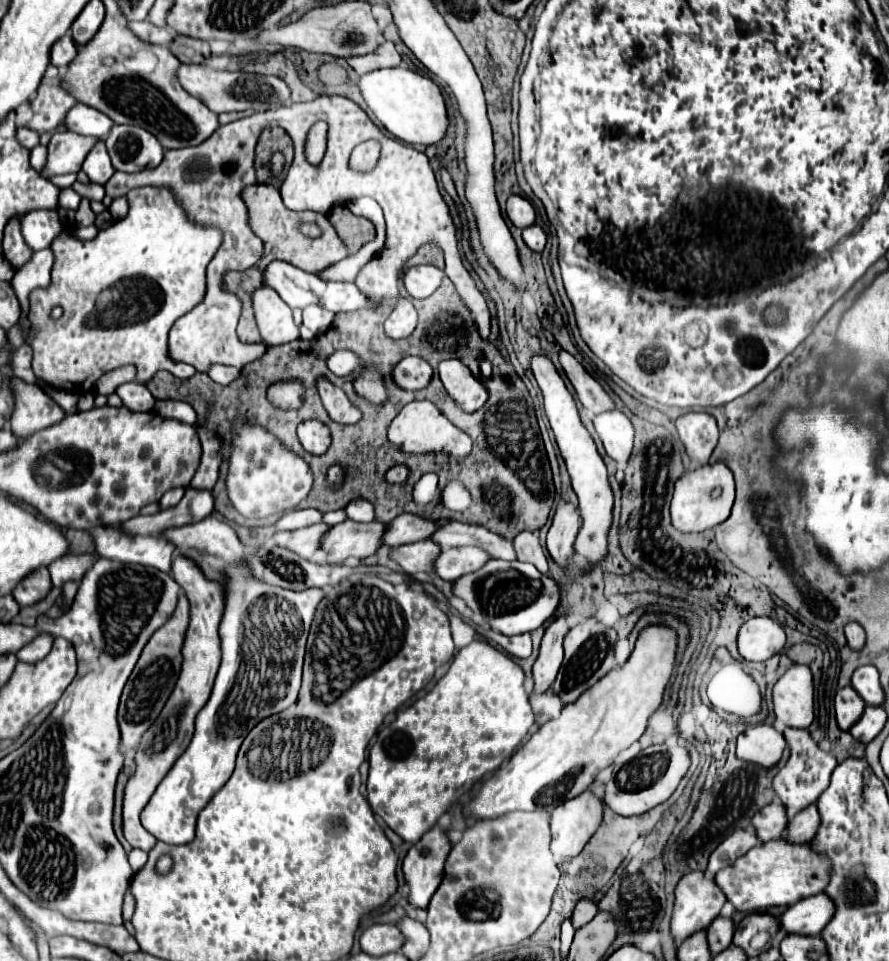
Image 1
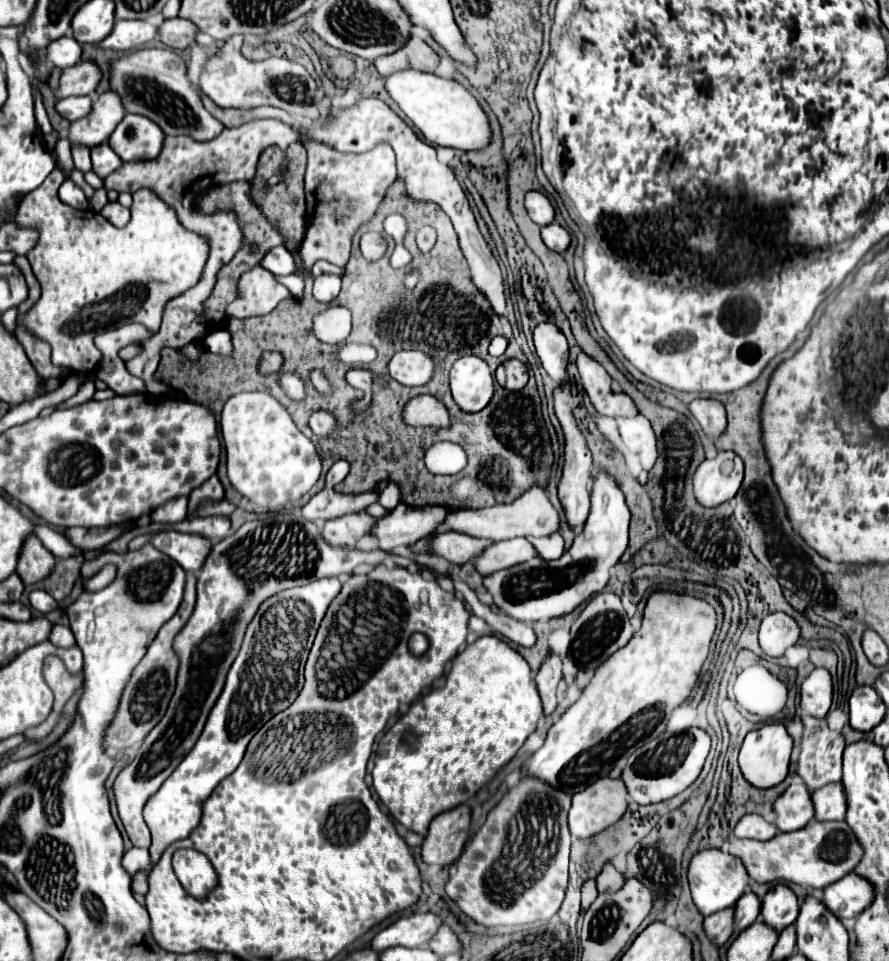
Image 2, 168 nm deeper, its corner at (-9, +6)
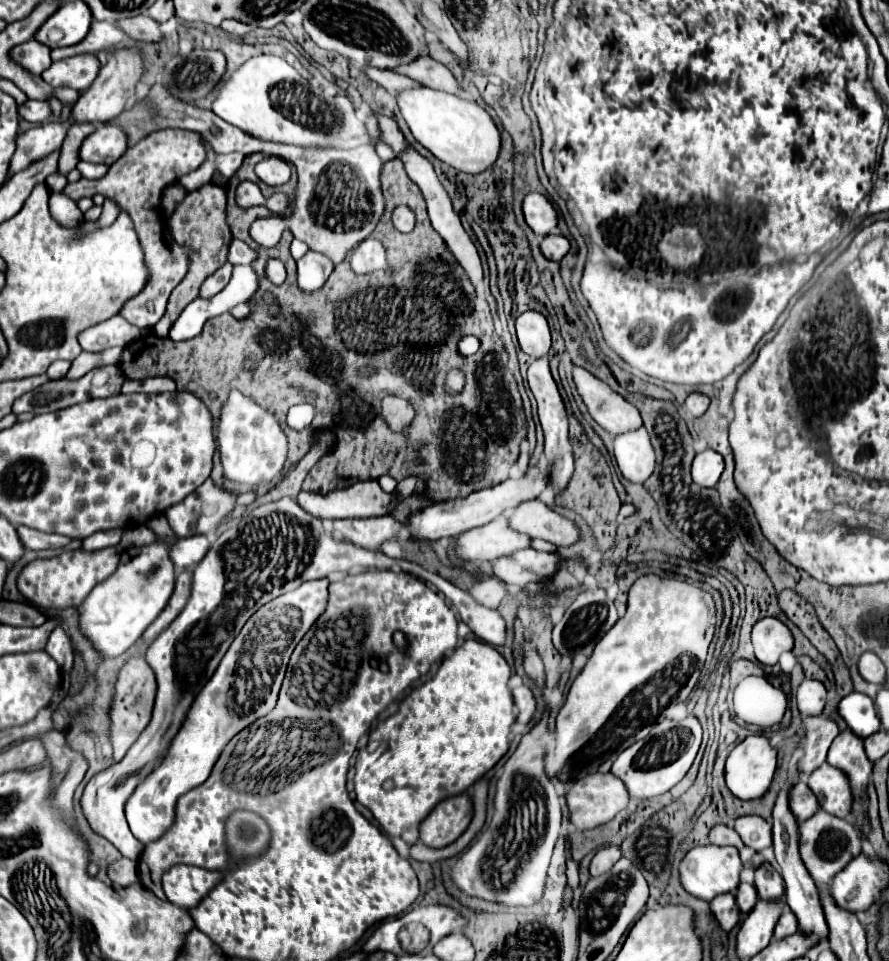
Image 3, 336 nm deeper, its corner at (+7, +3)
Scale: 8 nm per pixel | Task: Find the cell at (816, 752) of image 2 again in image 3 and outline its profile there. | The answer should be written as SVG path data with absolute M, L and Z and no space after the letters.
M818 715L818 717L806 717L802 721L802 727L806 731L806 747L804 757L798 763L798 773L800 779L808 779L810 773L826 761L826 753L838 735L838 725L836 721Z

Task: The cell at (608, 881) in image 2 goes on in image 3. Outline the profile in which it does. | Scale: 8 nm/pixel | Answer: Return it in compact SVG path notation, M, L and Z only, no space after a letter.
M614 845L614 847L602 847L602 849L594 855L594 859L592 859L592 863L590 863L590 875L596 877L596 875L602 875L602 873L610 871L612 865L614 865L620 857L622 857L622 851L620 851L618 845Z

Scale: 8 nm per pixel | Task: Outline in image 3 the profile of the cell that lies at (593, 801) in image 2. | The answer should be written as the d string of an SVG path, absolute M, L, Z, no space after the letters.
M592 773L578 779L572 789L568 791L568 807L570 807L570 823L580 829L594 829L598 825L608 823L628 805L628 789L624 787L622 779L616 779L612 773Z

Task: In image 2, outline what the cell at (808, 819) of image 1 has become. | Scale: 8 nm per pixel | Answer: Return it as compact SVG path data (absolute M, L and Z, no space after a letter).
M842 782L838 784L828 784L812 792L812 802L814 802L814 818L820 822L830 822L830 820L844 820L846 814L846 800L844 800L844 790Z

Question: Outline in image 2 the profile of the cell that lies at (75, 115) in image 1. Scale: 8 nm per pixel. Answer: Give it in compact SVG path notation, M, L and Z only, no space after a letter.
M72 96L72 98L58 100L56 110L66 120L74 122L74 120L80 120L80 118L88 116L88 112L92 112L92 104L94 104L94 100L90 96Z

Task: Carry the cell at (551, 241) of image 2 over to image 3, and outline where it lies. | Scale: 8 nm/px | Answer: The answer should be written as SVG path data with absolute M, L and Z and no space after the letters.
M554 231L540 241L540 249L550 261L562 261L562 257L570 251L570 241Z

